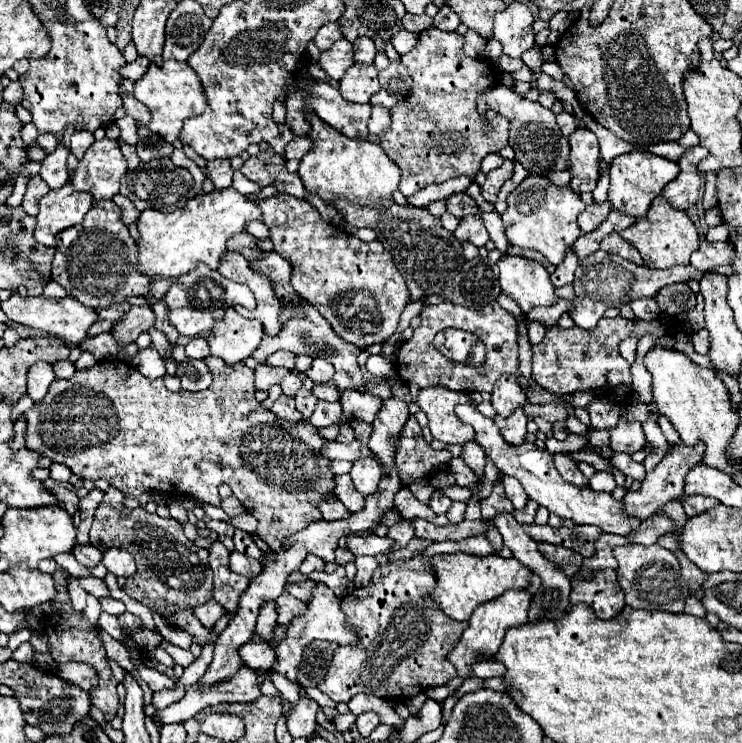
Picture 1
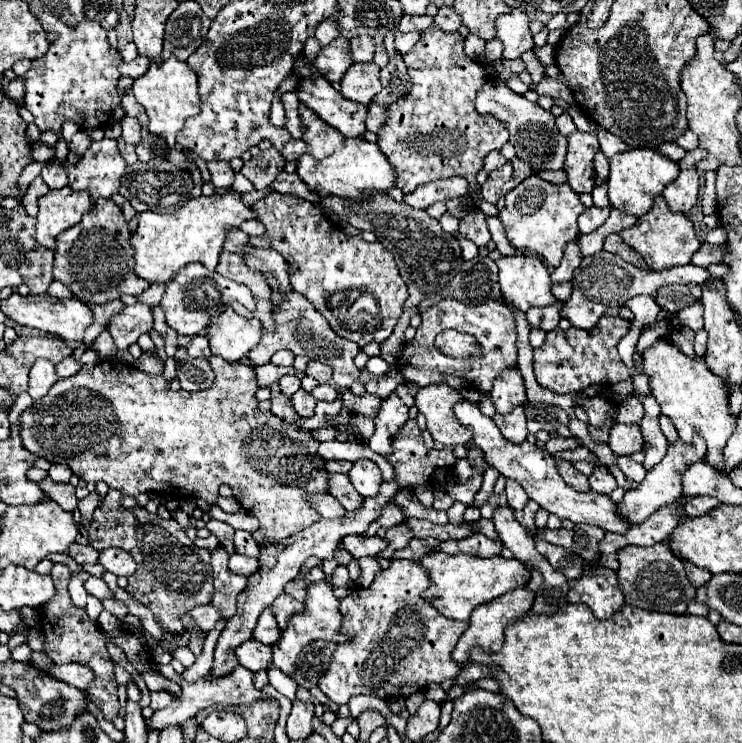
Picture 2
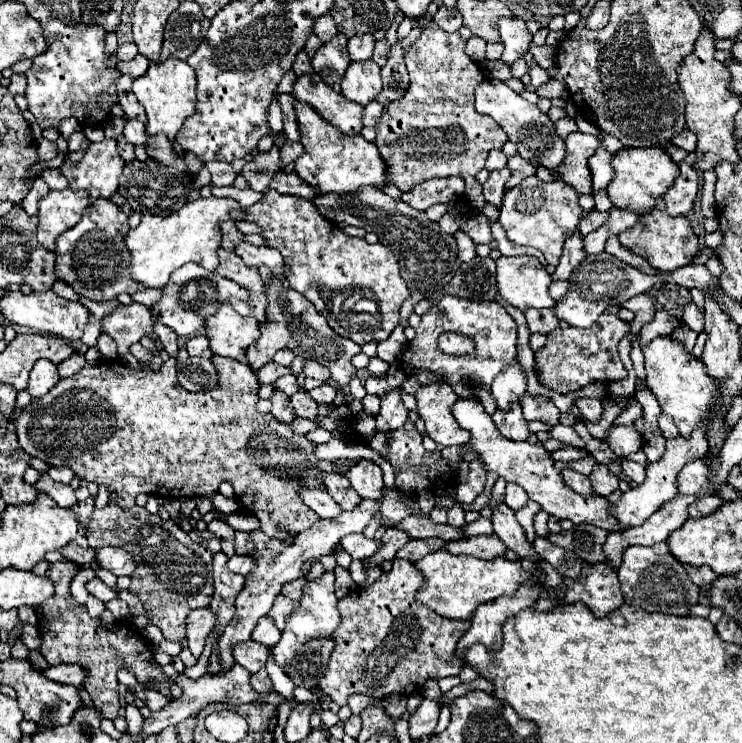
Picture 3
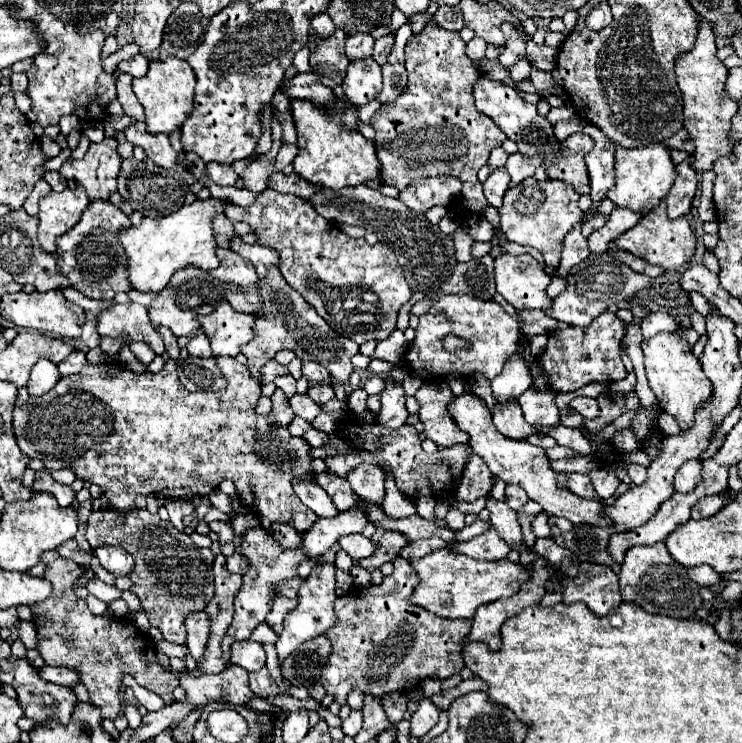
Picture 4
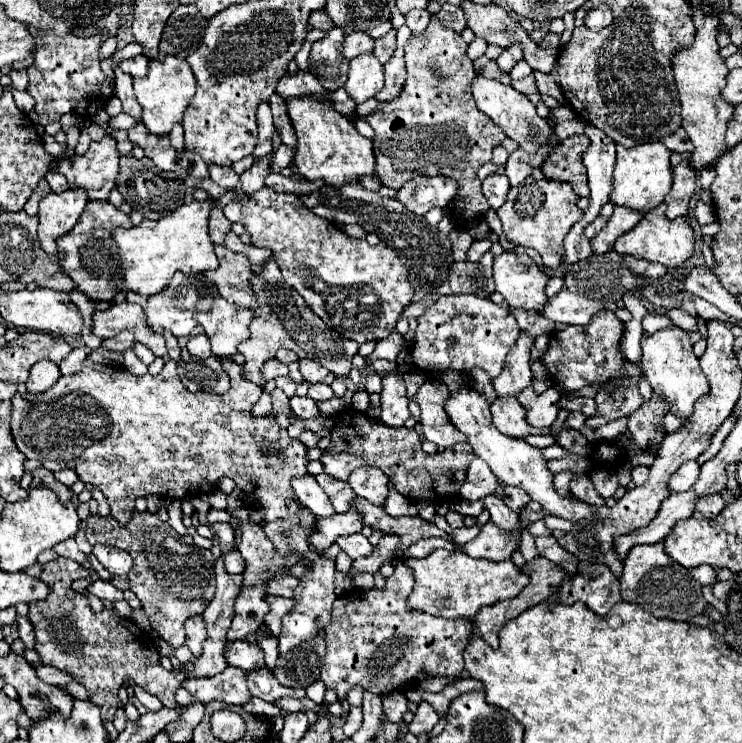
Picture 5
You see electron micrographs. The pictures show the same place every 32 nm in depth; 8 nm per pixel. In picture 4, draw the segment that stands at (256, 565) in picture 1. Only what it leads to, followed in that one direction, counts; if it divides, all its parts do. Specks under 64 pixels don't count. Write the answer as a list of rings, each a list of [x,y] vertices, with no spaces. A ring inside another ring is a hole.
[[[234,552],[232,556],[228,556],[228,558],[226,558],[226,568],[228,568],[228,572],[244,574],[244,572],[246,572],[246,568],[248,568],[248,560],[244,560],[244,558],[242,558],[242,554]]]

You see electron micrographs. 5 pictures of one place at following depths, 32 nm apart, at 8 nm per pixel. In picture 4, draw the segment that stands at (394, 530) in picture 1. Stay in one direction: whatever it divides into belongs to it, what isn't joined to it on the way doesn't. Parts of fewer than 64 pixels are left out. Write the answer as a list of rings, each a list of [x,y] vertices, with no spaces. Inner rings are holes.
[[[384,532],[384,536],[382,536],[380,542],[378,542],[376,552],[374,552],[372,556],[368,556],[368,558],[358,560],[358,564],[360,564],[364,570],[374,572],[374,570],[378,570],[384,562],[392,562],[392,560],[398,556],[398,552],[400,552],[402,546],[404,546],[404,536],[400,536],[400,534],[396,534],[396,532]]]

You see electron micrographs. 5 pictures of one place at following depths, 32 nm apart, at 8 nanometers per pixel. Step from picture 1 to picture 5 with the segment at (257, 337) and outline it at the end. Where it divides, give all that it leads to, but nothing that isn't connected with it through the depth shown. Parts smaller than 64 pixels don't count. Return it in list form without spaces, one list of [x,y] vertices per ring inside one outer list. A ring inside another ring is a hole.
[[[216,296],[208,312],[196,312],[196,322],[204,328],[212,344],[214,356],[234,356],[238,344],[248,338],[248,324],[252,322],[252,312],[240,304],[230,304]]]

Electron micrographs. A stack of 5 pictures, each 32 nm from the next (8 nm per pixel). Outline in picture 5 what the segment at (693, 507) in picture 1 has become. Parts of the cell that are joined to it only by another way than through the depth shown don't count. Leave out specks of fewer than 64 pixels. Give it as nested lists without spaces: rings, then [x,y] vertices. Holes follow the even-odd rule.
[[[708,494],[708,496],[702,496],[696,504],[696,512],[694,512],[694,518],[716,518],[722,510],[724,510],[726,502],[720,494]]]

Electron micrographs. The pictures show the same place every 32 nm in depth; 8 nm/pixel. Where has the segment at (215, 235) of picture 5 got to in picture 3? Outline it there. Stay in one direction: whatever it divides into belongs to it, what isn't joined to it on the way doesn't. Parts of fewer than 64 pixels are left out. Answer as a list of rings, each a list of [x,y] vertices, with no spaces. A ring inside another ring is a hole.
[[[220,220],[220,230],[222,230],[222,248],[228,248],[228,250],[234,250],[234,244],[236,242],[242,242],[242,234],[236,232],[236,226],[232,222],[226,222],[226,220]]]

